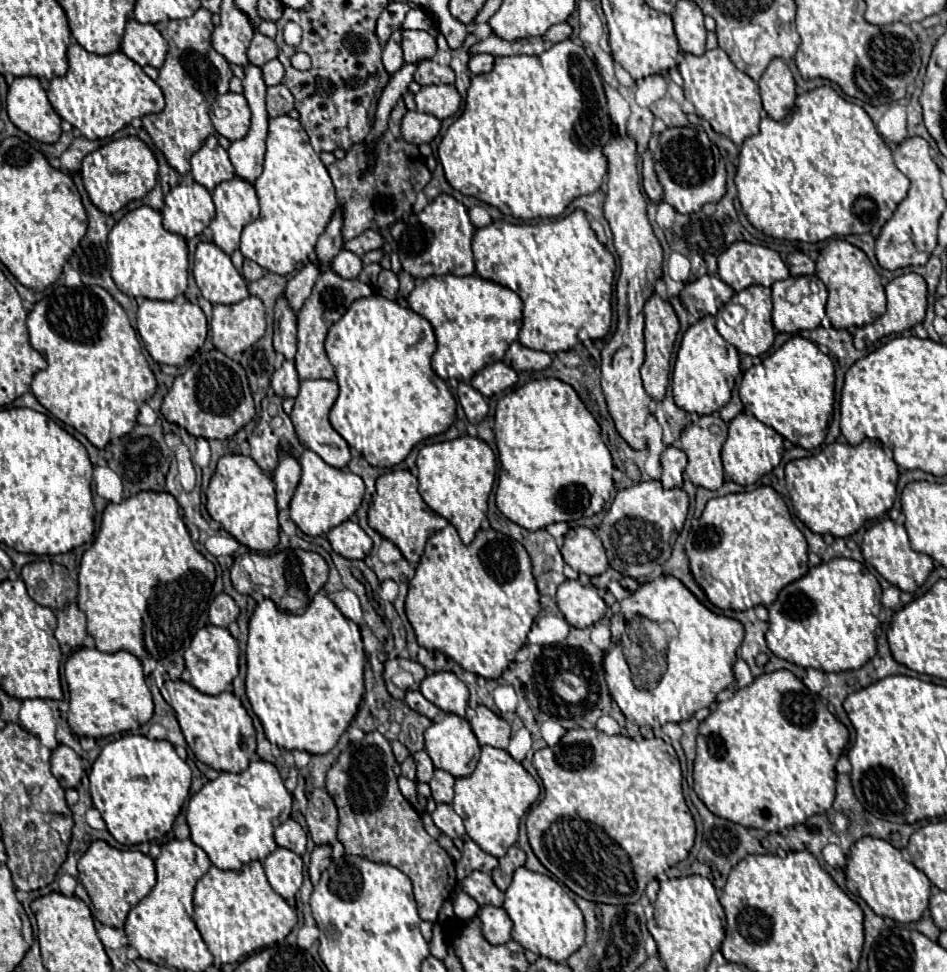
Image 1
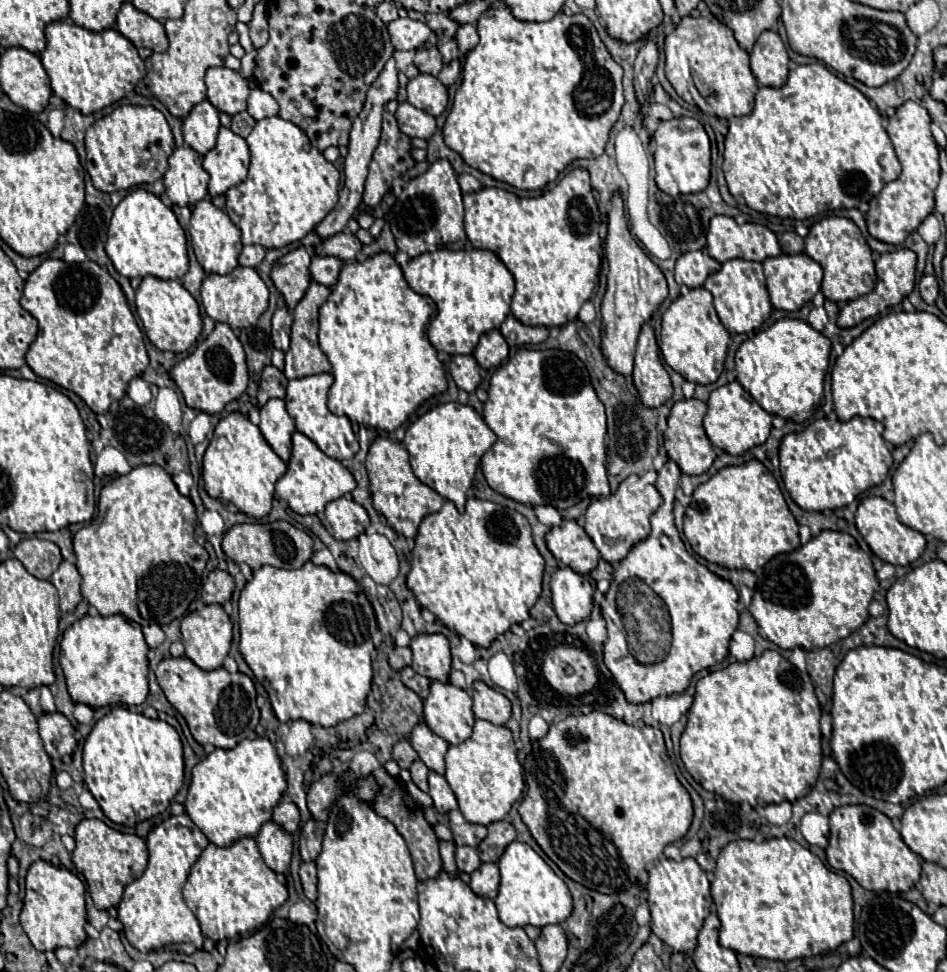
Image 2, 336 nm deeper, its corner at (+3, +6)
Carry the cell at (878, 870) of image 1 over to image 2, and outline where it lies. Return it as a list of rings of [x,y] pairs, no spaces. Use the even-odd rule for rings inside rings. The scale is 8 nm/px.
[[[868,804],[838,806],[832,810],[826,858],[834,870],[850,874],[860,886],[874,892],[906,892],[920,878],[920,856],[914,854],[892,826],[890,818]]]

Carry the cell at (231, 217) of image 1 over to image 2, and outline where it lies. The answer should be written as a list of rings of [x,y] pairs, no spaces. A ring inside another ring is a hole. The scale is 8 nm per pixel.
[[[220,126],[216,146],[204,154],[204,170],[210,174],[210,196],[224,194],[226,188],[246,180],[250,150],[242,136]]]

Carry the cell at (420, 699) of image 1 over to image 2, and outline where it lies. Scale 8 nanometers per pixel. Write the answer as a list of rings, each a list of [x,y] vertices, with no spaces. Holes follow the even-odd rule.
[[[410,666],[402,668],[402,670],[400,670],[400,676],[402,676],[402,682],[404,682],[410,690],[414,690],[420,698],[426,698],[426,692],[428,692],[428,686],[430,686],[430,680],[428,680],[426,676],[416,674]]]

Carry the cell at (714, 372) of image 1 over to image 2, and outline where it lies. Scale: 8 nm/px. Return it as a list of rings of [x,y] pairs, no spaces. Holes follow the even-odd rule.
[[[690,288],[686,294],[680,294],[662,316],[662,334],[660,334],[662,356],[672,370],[682,374],[690,382],[712,384],[718,380],[724,368],[728,342],[730,334],[722,326],[712,306],[712,294],[706,288]]]

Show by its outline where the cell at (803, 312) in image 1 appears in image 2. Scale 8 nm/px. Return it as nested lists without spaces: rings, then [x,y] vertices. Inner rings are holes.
[[[802,252],[802,254],[780,254],[774,258],[766,258],[762,264],[764,264],[764,276],[766,276],[766,288],[770,294],[770,302],[778,310],[786,310],[786,312],[800,310],[820,290],[822,268],[816,260],[806,256],[806,252]]]

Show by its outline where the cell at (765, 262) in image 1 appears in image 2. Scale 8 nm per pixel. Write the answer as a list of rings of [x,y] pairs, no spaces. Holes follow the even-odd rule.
[[[714,216],[706,240],[706,250],[718,262],[732,258],[762,262],[764,258],[780,254],[778,238],[770,228],[752,222],[736,224],[730,216]]]

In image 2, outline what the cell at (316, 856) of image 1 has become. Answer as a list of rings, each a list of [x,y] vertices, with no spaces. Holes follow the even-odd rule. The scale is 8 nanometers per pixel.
[[[302,862],[300,880],[302,880],[302,886],[304,886],[306,898],[316,902],[316,864],[314,862]]]

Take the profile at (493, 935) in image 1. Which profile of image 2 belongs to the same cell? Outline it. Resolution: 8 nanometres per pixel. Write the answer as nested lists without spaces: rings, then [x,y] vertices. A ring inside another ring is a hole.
[[[482,862],[470,876],[470,888],[484,898],[496,898],[498,884],[500,884],[500,872],[498,866],[492,862]]]

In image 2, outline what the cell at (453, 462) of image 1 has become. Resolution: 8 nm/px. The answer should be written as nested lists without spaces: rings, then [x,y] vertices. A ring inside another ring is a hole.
[[[444,402],[416,418],[406,428],[404,446],[410,454],[410,466],[416,478],[436,490],[442,498],[454,502],[462,512],[466,492],[472,486],[472,476],[480,464],[480,458],[486,450],[490,450],[494,440],[494,432],[472,406],[460,402]]]

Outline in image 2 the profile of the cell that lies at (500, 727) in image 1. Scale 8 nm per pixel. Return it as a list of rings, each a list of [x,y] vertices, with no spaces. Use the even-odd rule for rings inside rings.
[[[474,682],[474,716],[492,724],[506,724],[510,718],[510,700],[484,682]]]

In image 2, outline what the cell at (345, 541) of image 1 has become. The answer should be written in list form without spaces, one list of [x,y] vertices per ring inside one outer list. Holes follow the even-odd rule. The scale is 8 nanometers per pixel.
[[[342,496],[326,506],[322,524],[336,540],[350,540],[358,538],[370,526],[370,518],[364,506]]]

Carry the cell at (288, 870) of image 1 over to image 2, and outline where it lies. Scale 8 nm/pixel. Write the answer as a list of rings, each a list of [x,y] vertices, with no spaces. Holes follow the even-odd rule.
[[[276,822],[262,824],[258,836],[256,836],[260,854],[264,862],[274,872],[286,872],[292,858],[292,836]]]

